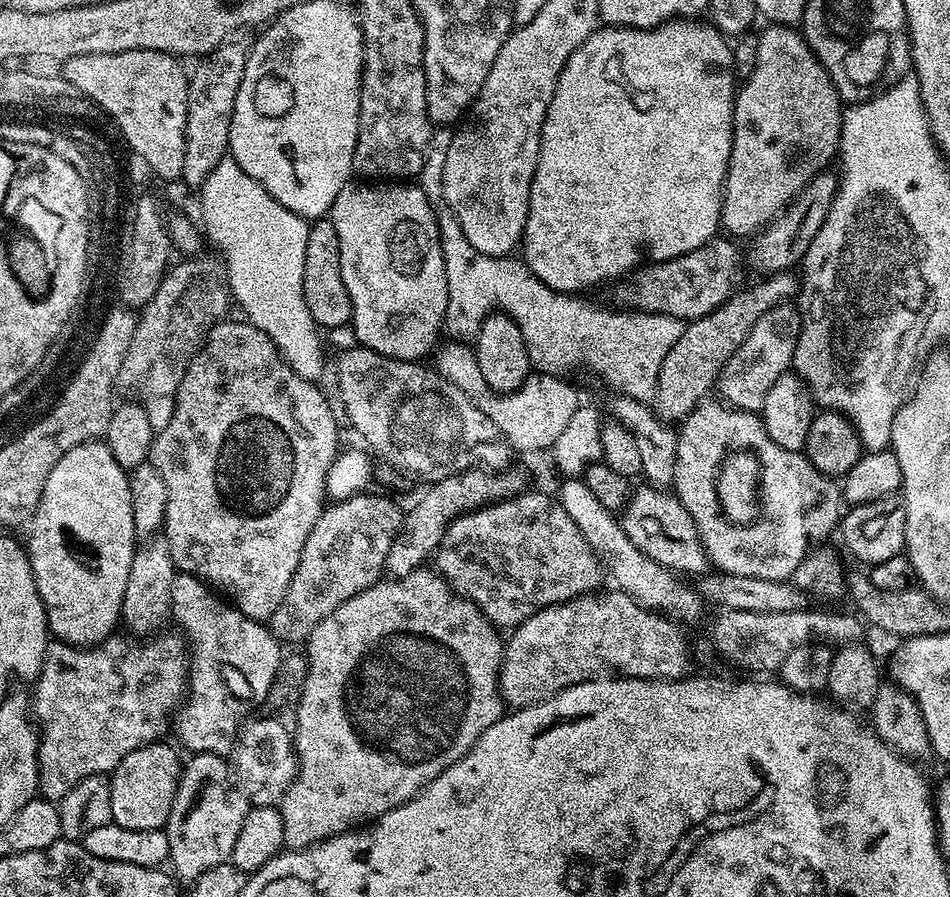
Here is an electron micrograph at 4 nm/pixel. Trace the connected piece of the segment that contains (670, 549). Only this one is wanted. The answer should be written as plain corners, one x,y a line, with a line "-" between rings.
655,486
643,487
637,487
633,491
618,516
626,538
630,538
630,542
634,542
634,546
638,546
638,550
642,550
642,554
646,554
646,558
658,562
664,568
677,574
685,574
684,572
707,573
710,568
710,561
708,555
704,553
704,543
700,540
698,526
694,526
694,518
690,518
686,506
682,506
679,497
671,491

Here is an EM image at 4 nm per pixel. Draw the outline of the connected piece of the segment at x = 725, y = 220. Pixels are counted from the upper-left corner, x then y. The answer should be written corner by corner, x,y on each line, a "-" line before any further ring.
772,24
765,32
759,33
758,42
758,62
750,74
750,78
739,85
736,94
736,105
734,106
734,118
732,119
732,149
730,150
730,162
728,163
728,173
724,179
724,201
720,211
720,222
725,233
733,237
751,237
760,231
764,225
769,224
777,214
783,212
791,204
793,198
802,191
803,188
813,180
820,172
829,167
828,159
837,155
840,147
840,117
842,115
842,101
840,93
837,92
834,82
828,77
827,70
821,66
820,60
812,53
812,48
808,41
795,27
786,24

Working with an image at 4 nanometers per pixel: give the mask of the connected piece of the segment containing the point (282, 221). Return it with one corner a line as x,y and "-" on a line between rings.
225,158
210,170
206,182
198,189
200,195
200,216
202,231
209,241
220,247
228,278
231,295
240,303
245,312
247,323
254,325
276,343
280,354
304,380
313,382
321,378
320,371
324,368
324,352
320,349
320,340
316,337
318,325
313,320
310,310
306,310
306,302
302,294
302,266
308,245
309,221
305,217
286,210
286,206
272,197
263,186
254,182
250,174
238,166
238,162

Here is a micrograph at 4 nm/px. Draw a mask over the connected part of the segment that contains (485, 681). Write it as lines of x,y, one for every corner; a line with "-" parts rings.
428,566
416,568
405,576
381,578
366,590
354,594
354,598
342,602
342,606
334,610
334,614
326,614
326,618
322,618
322,622
314,626
306,641
308,673
304,693
298,702
294,729
298,771
296,781
290,786
290,790
286,790
278,805
282,814
284,848
309,848
332,836
340,836
343,832
371,824
382,814
415,798
430,781
438,778
438,774
442,774
447,768
454,766
454,762
464,757
474,746
474,742
478,742
480,735
490,730
490,726
494,726
494,722
498,722
506,712
504,697
500,695
500,667
504,661
505,641
502,636
500,640
499,635
501,633
496,625
484,617
477,604
470,603
465,596
459,596
439,572

